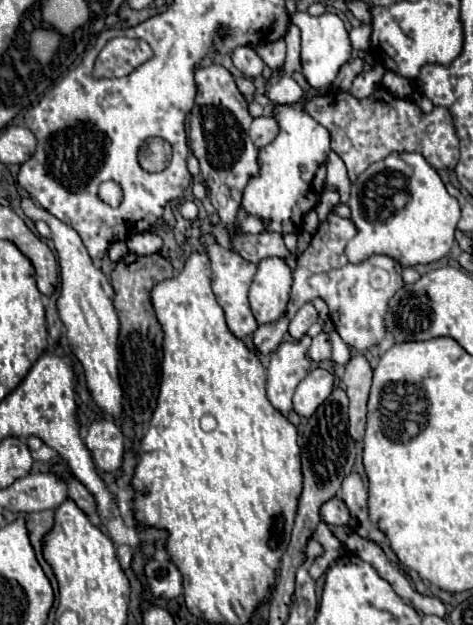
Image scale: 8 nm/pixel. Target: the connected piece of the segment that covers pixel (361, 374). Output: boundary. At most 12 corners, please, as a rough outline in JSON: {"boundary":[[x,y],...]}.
{"boundary":[[351,357],[343,383],[349,397],[349,433],[365,433],[373,369]]}

